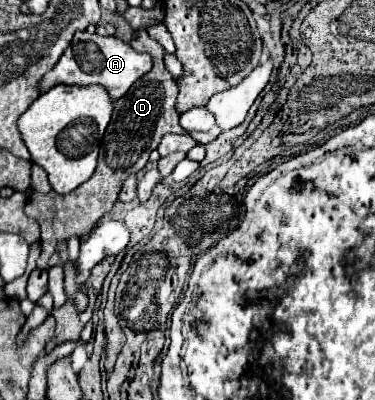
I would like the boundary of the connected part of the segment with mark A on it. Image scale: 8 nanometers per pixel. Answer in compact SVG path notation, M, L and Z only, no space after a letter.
M76 32L70 46L64 50L62 58L54 64L52 70L48 70L42 80L38 82L40 92L48 92L50 88L58 84L70 84L70 86L104 86L106 92L110 94L112 100L122 98L130 86L144 76L152 68L152 58L150 54L140 54L132 50L130 44L118 40L116 36L98 36L98 34L88 34L88 32Z

